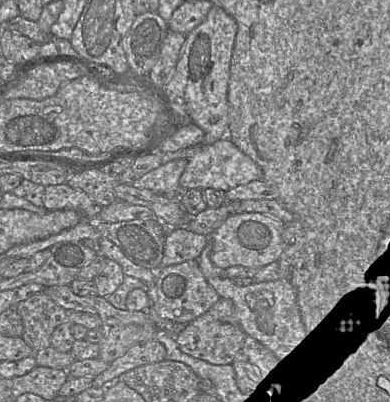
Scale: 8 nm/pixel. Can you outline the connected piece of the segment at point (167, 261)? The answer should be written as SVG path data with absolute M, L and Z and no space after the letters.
M187 227L169 228L165 237L164 255L161 267L176 265L198 259L208 243L209 237L196 234Z

